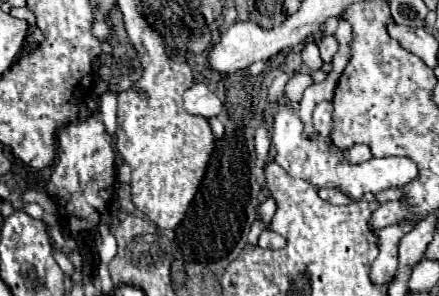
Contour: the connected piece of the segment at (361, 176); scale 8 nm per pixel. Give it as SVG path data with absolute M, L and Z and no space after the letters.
M279 102L273 112L273 126L271 126L271 142L277 150L275 162L289 174L289 176L303 176L305 182L313 186L337 186L351 198L359 198L365 192L377 194L379 190L387 190L393 186L405 186L413 182L419 174L417 164L411 158L399 158L399 156L389 156L389 158L371 158L365 164L351 166L343 162L337 156L337 148L331 146L325 138L319 134L309 140L303 134L303 124L297 116L297 110L293 110L289 104Z

